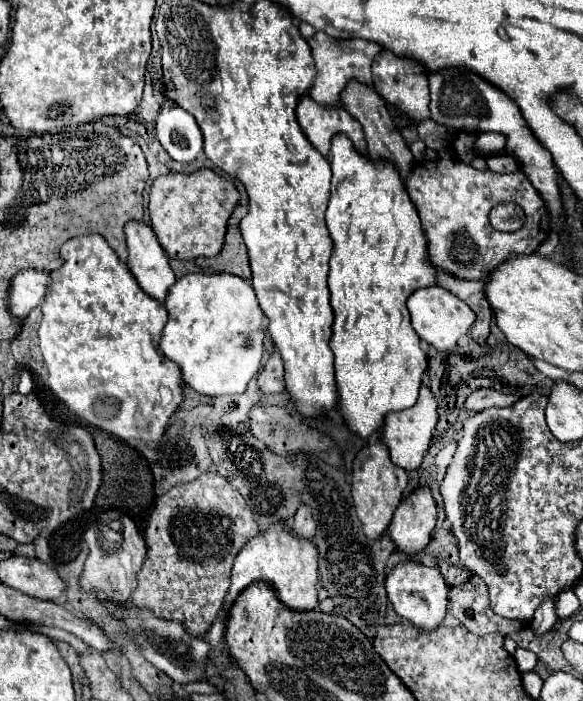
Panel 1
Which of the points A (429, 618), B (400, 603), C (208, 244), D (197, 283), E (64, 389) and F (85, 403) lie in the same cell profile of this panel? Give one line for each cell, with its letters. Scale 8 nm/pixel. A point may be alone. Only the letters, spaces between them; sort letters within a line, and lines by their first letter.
A B
C
D
E F

